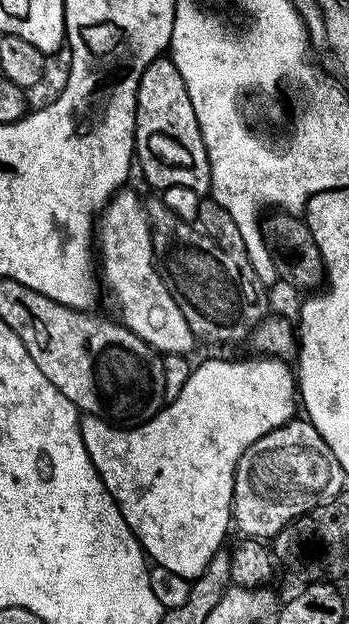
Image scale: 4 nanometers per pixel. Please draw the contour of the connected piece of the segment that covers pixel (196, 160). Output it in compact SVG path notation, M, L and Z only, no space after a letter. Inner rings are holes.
M159 58L144 70L136 94L134 111L134 151L137 167L142 167L142 176L154 188L187 188L190 192L210 191L210 163L200 134L200 122L196 122L196 110L192 110L192 98L188 98L188 86L180 78L173 60Z

